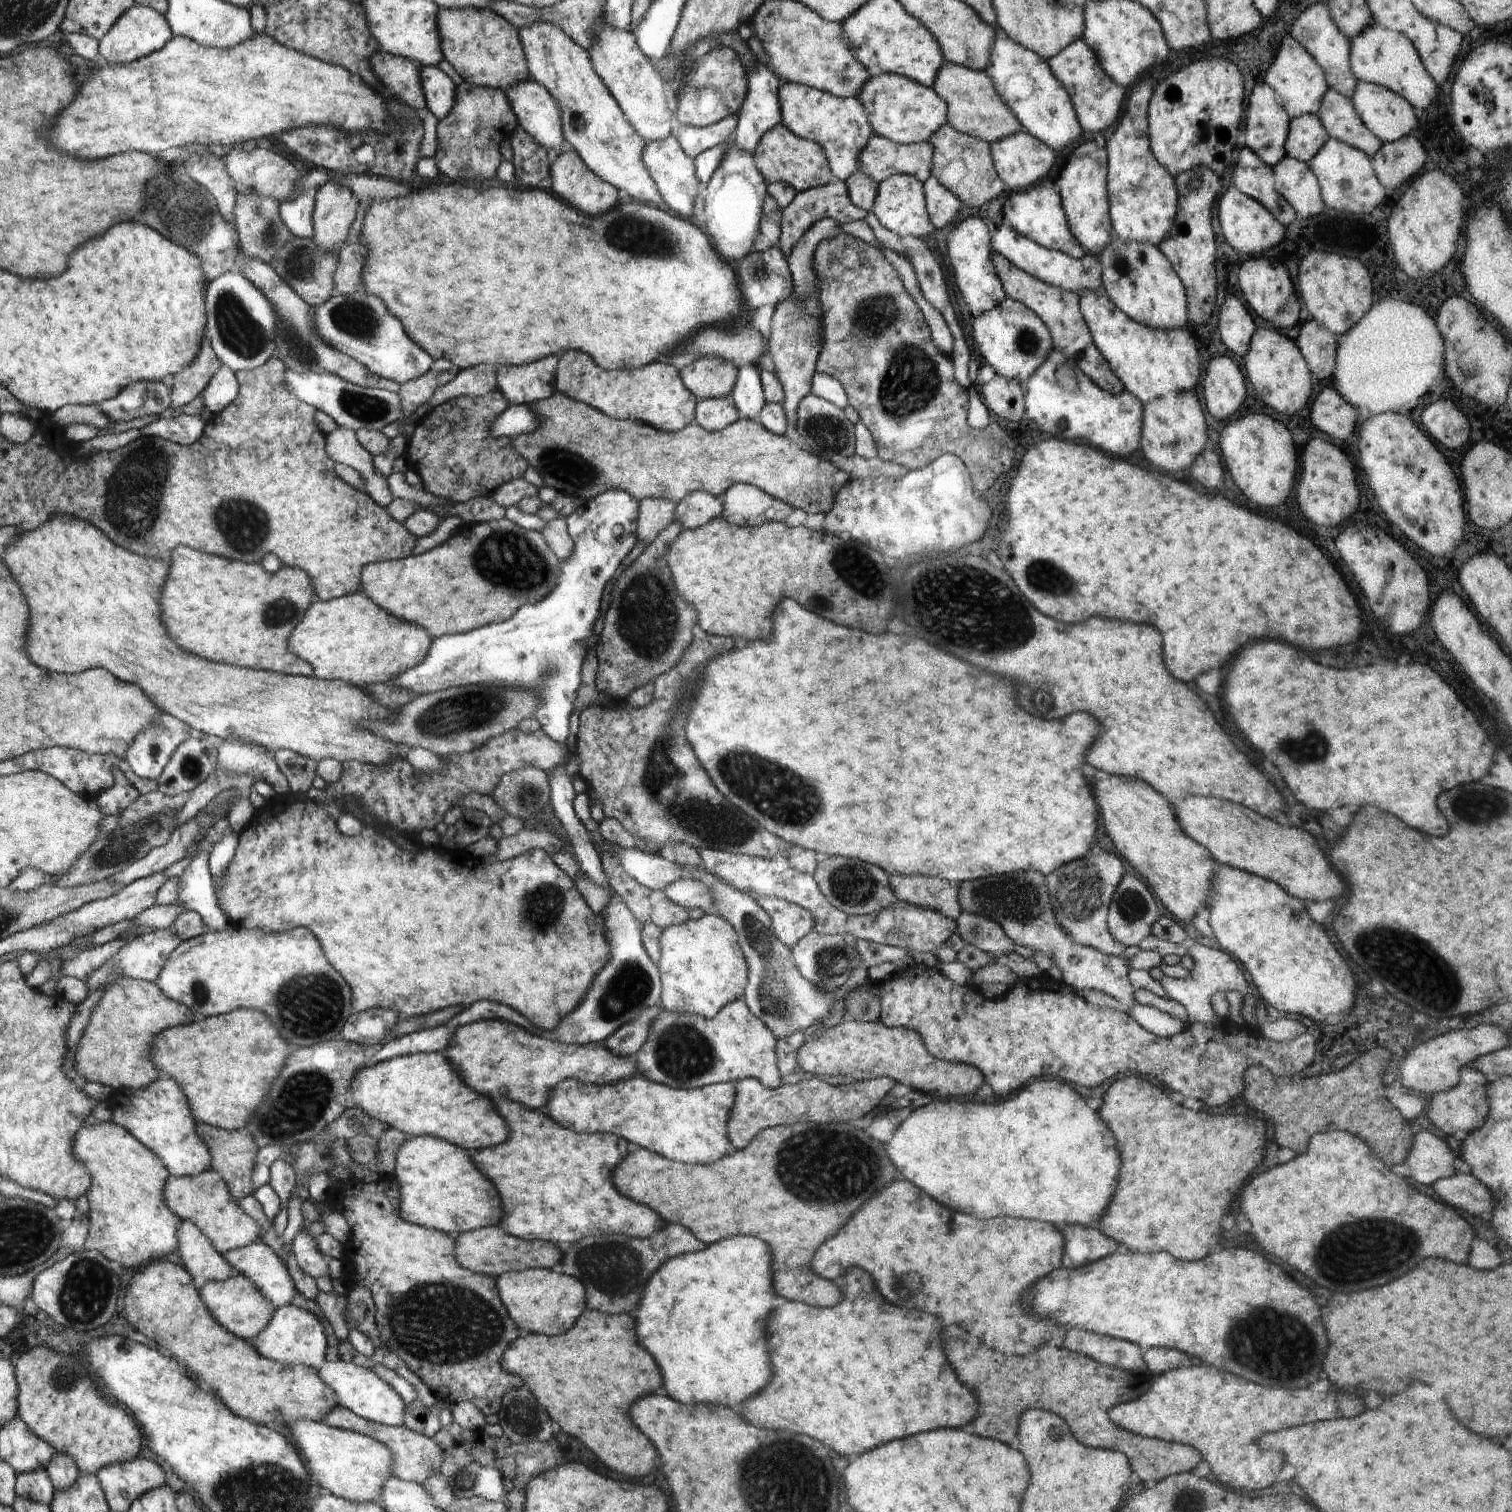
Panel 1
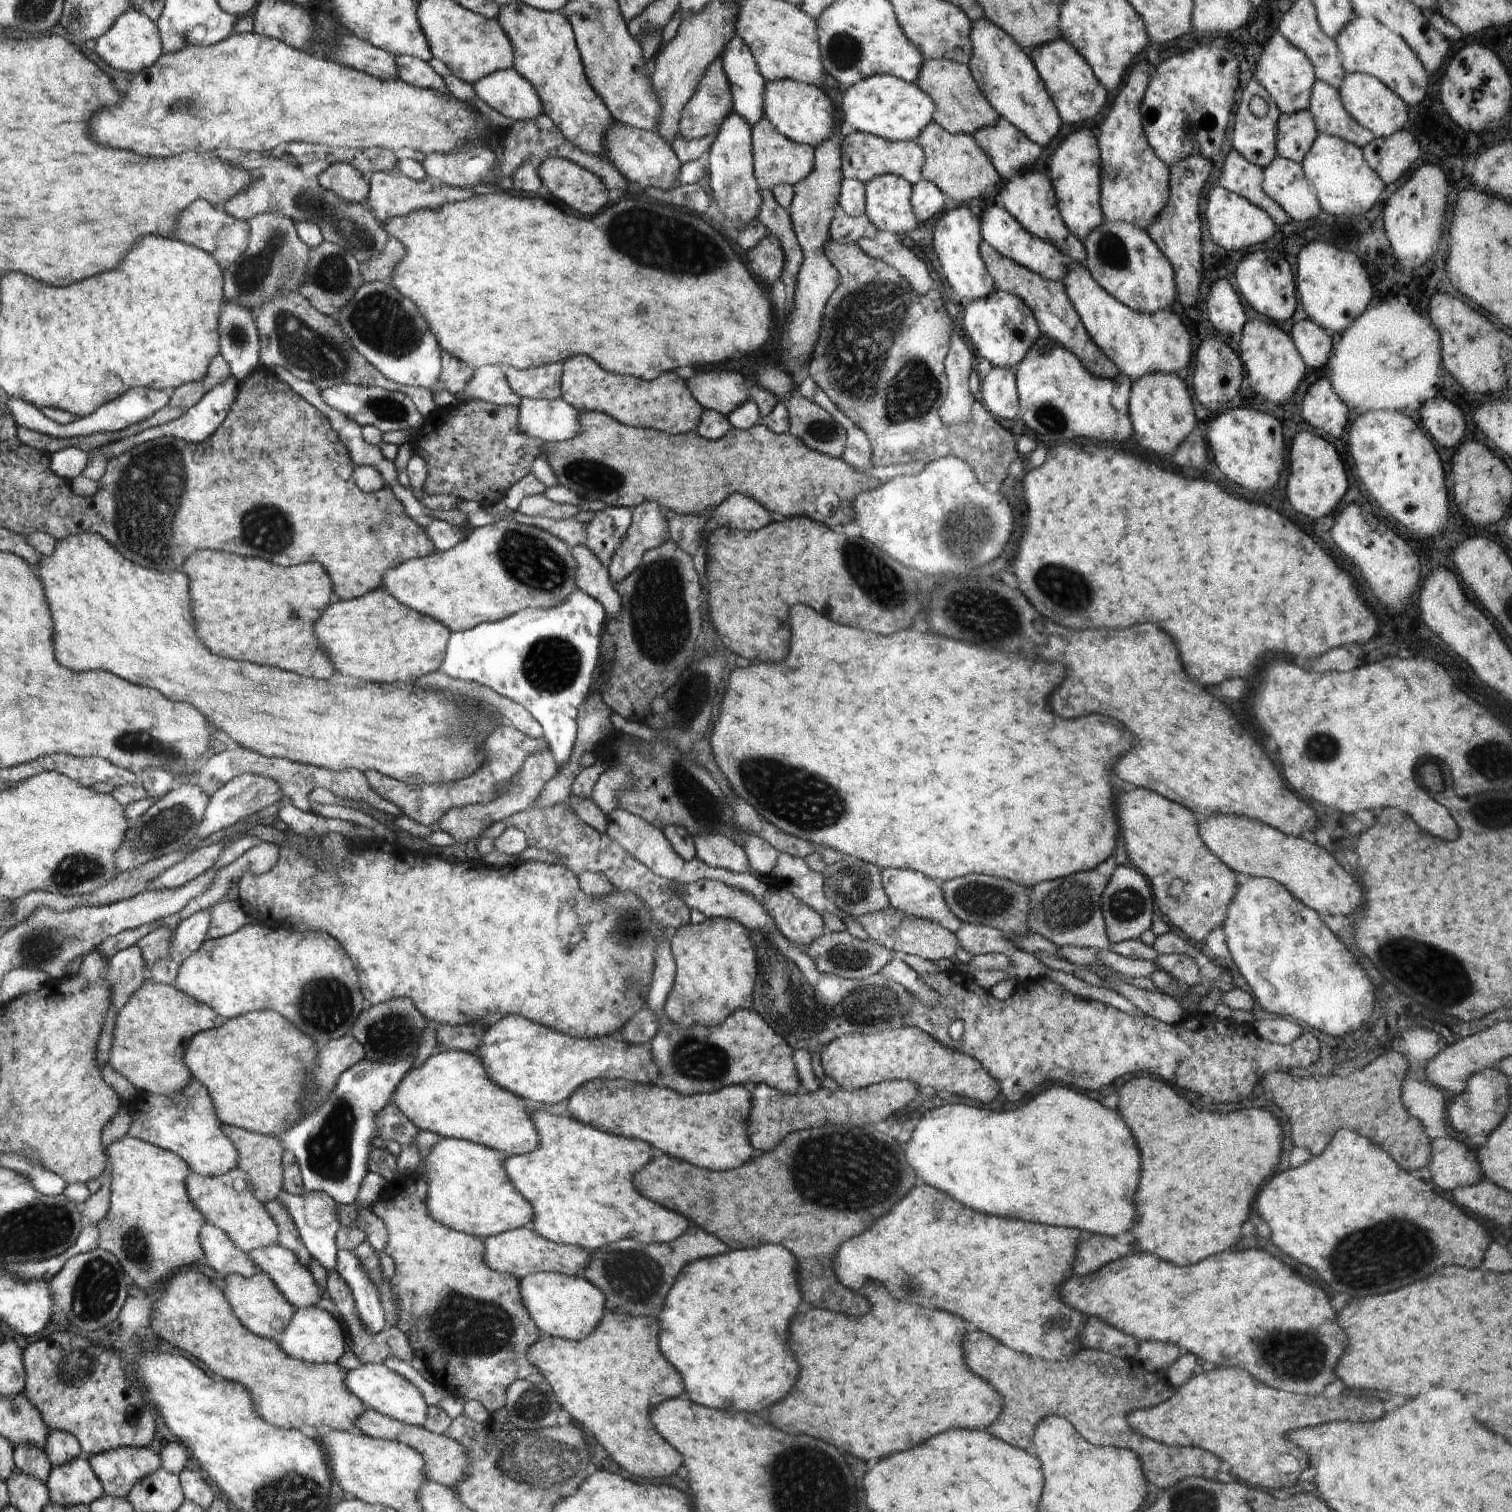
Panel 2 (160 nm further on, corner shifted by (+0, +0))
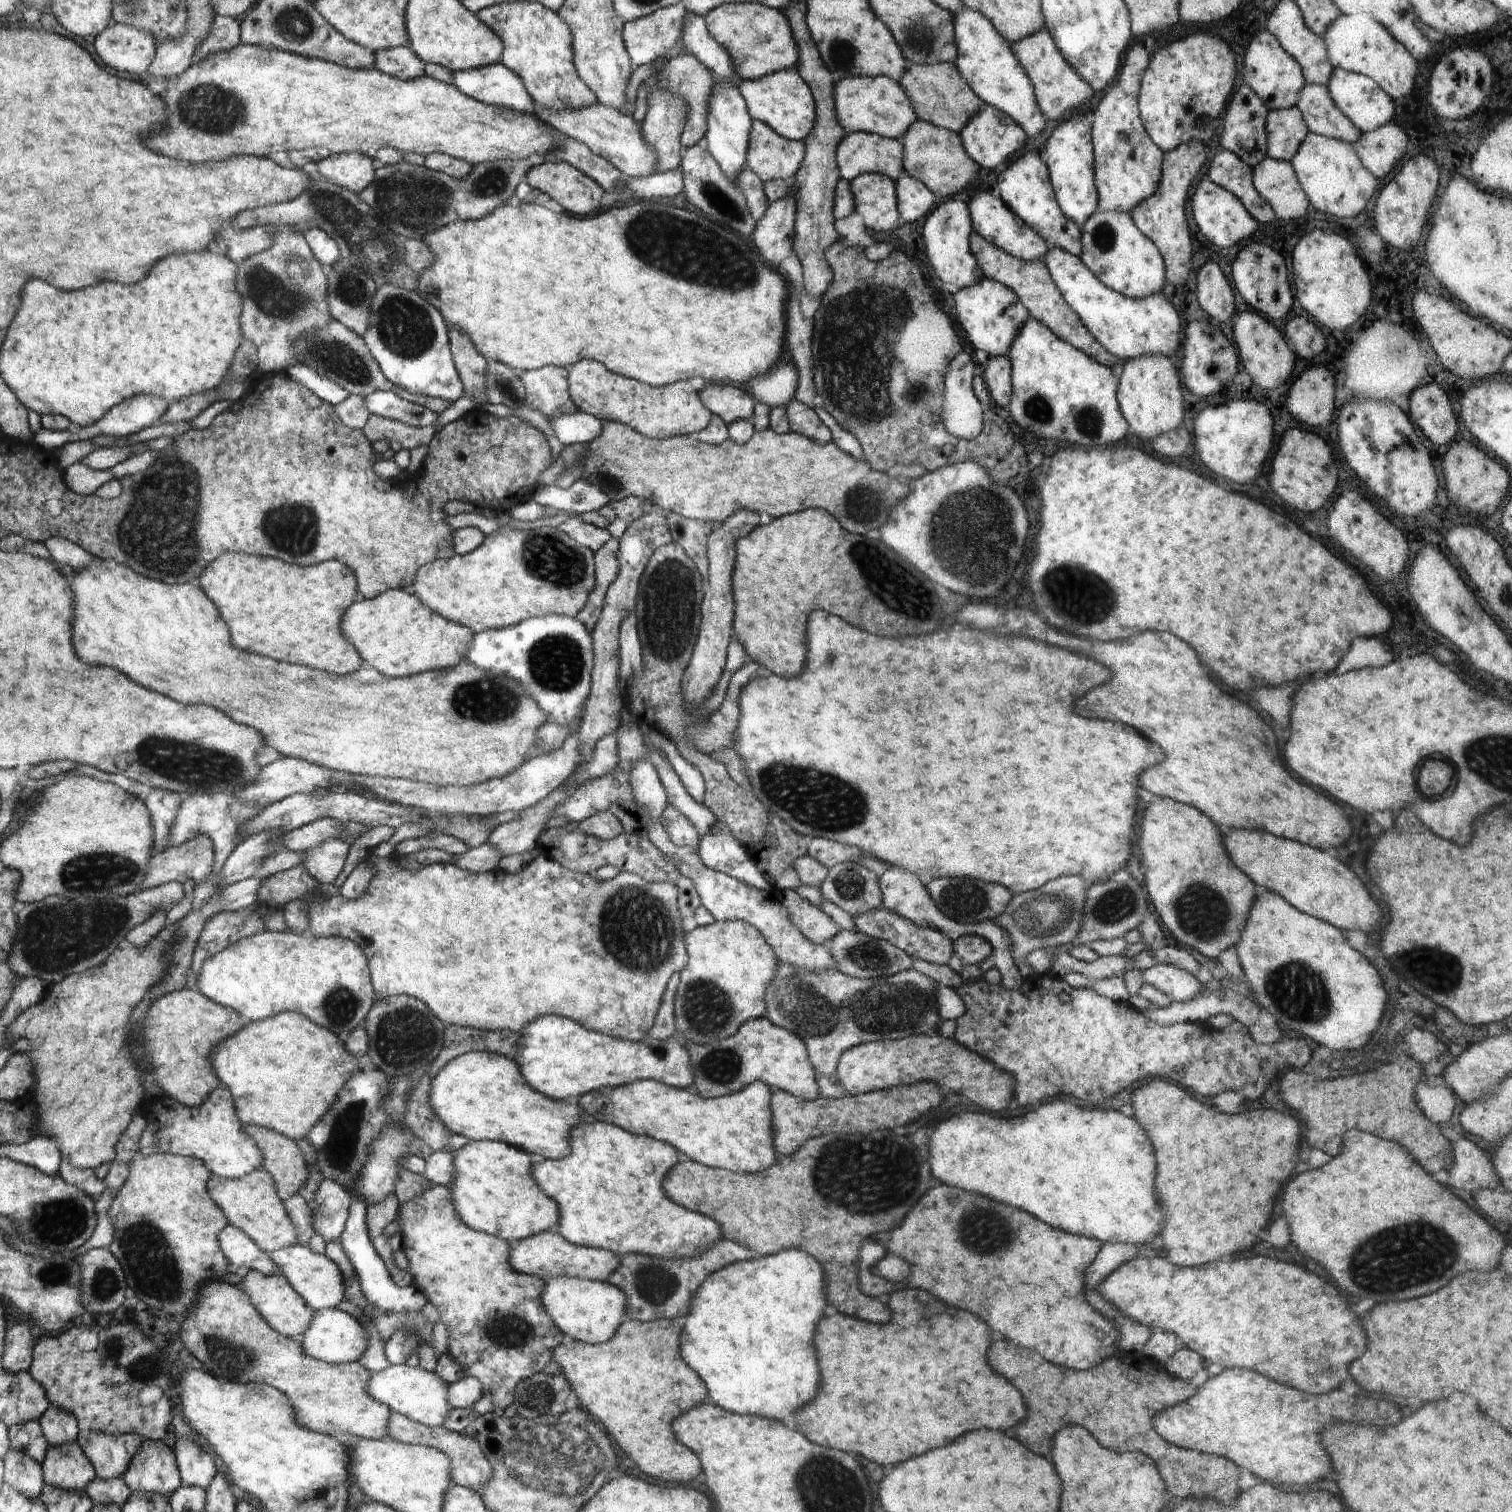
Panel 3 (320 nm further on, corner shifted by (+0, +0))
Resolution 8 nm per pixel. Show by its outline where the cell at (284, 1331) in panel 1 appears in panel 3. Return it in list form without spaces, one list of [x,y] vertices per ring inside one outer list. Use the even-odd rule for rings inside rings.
[[[336,1308],[316,1310],[314,1320],[305,1332],[302,1343],[308,1355],[329,1362],[330,1364],[356,1363],[366,1352],[368,1346],[368,1332],[356,1318],[352,1318],[346,1311]]]

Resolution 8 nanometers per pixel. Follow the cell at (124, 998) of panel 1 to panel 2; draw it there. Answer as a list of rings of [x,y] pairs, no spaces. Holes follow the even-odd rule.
[[[146,980],[116,1019],[108,1063],[136,1089],[171,1097],[184,1091],[194,1080],[185,1063],[185,1052],[191,1039],[197,1033],[212,1031],[220,1024],[221,1017],[210,1005],[202,1004],[172,985]]]

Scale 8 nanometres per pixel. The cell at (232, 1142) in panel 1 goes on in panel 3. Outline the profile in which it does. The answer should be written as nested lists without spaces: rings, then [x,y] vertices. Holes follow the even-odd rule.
[[[246,1125],[246,1132],[263,1152],[263,1166],[274,1176],[278,1196],[290,1199],[303,1188],[309,1178],[307,1160],[294,1139],[258,1125]]]

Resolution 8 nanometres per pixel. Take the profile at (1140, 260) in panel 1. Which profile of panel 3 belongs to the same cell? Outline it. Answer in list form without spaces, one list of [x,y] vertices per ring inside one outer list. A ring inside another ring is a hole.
[[[1097,210],[1081,226],[1081,243],[1083,247],[1079,257],[1086,268],[1089,268],[1106,286],[1134,298],[1148,296],[1158,291],[1168,292],[1162,255],[1154,243],[1136,228],[1130,213]]]

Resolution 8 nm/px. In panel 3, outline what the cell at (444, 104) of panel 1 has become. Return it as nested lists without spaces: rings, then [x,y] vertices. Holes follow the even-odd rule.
[[[408,47],[387,48],[374,52],[376,68],[400,80],[417,79],[424,75],[425,61]]]

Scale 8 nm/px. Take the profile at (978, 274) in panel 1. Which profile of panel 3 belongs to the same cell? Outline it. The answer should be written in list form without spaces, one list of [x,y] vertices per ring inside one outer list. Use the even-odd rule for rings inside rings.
[[[950,197],[926,216],[923,224],[924,256],[945,287],[961,289],[976,284],[983,276],[970,250],[973,226],[967,203]]]

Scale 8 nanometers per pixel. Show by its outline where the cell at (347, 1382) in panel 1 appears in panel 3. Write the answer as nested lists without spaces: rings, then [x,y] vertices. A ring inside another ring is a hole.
[[[390,1365],[384,1370],[371,1374],[369,1392],[382,1404],[387,1404],[392,1412],[410,1417],[410,1420],[428,1425],[442,1427],[444,1420],[453,1408],[449,1400],[449,1383],[435,1371],[408,1365]]]

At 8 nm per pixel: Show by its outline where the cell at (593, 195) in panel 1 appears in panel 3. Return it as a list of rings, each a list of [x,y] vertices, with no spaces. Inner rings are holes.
[[[552,160],[534,165],[528,172],[525,182],[532,188],[546,192],[550,198],[561,204],[568,213],[576,216],[588,216],[599,210],[602,200],[602,188],[593,178],[588,178],[581,170],[569,165],[566,161],[554,163]]]

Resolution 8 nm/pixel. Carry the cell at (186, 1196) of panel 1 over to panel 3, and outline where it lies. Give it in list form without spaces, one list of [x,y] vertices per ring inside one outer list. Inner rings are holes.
[[[266,1169],[251,1172],[244,1178],[229,1179],[212,1175],[207,1185],[214,1202],[225,1212],[229,1225],[245,1232],[263,1251],[271,1253],[299,1242],[298,1232],[284,1201],[278,1196],[275,1178]]]

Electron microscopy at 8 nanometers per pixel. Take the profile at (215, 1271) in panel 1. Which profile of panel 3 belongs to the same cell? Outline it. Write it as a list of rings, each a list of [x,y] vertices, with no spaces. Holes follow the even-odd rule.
[[[228,1225],[219,1233],[219,1245],[227,1259],[230,1259],[235,1267],[241,1268],[242,1272],[253,1270],[266,1276],[282,1272],[269,1253],[263,1251],[250,1236],[235,1226]]]

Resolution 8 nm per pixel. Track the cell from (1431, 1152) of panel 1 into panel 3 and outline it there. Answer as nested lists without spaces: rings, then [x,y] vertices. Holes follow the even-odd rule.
[[[1458,1137],[1453,1144],[1455,1160],[1450,1174],[1450,1184],[1474,1193],[1481,1189],[1498,1189],[1500,1177],[1492,1164],[1490,1153],[1478,1147],[1474,1141]]]

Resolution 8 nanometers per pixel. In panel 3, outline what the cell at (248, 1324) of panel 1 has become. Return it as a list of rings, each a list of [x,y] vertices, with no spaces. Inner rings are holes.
[[[246,1270],[242,1272],[242,1283],[239,1287],[249,1294],[255,1307],[258,1308],[259,1314],[272,1328],[294,1341],[303,1342],[305,1332],[309,1330],[316,1310],[295,1291],[290,1281],[282,1273],[266,1276],[258,1271]]]

